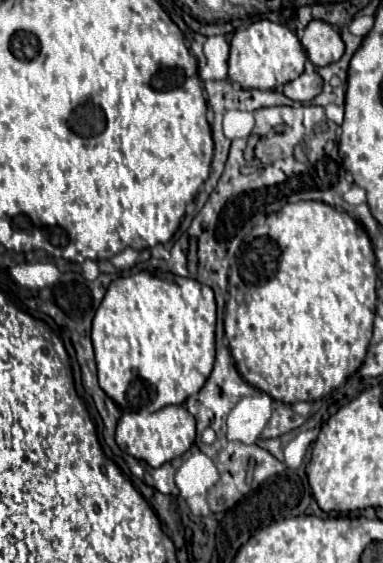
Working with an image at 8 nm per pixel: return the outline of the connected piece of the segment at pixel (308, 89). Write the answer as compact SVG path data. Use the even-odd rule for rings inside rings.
M312 71L312 73L302 73L298 79L290 81L284 85L284 95L292 101L298 101L298 103L308 103L312 101L316 95L320 95L322 91L322 77Z

